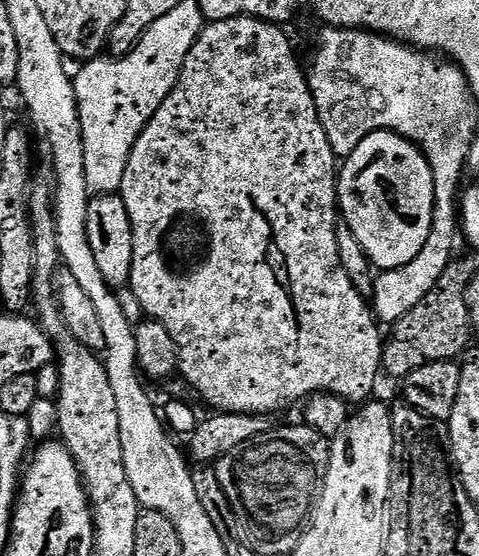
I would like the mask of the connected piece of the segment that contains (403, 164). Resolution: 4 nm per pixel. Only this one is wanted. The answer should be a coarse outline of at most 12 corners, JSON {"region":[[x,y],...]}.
{"region":[[374,132],[338,173],[341,219],[375,269],[420,254],[434,213],[422,149]]}

